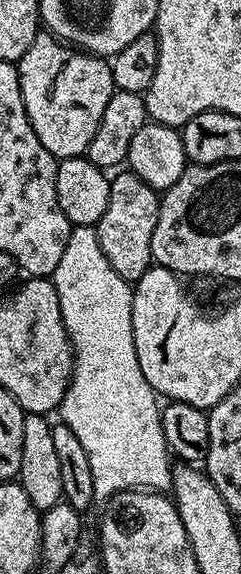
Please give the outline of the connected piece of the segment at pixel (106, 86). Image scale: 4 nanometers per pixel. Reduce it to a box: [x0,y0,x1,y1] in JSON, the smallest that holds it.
[17,31,117,159]

